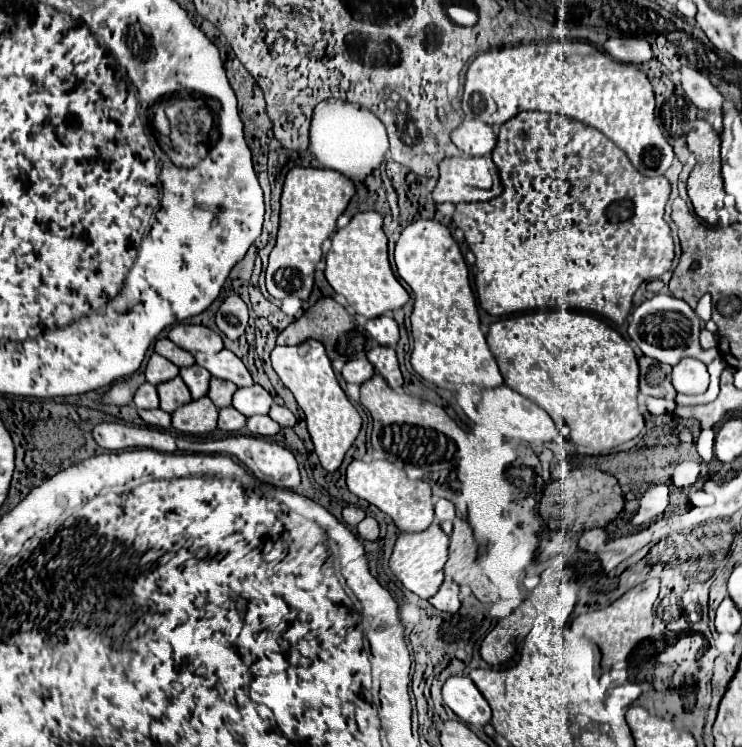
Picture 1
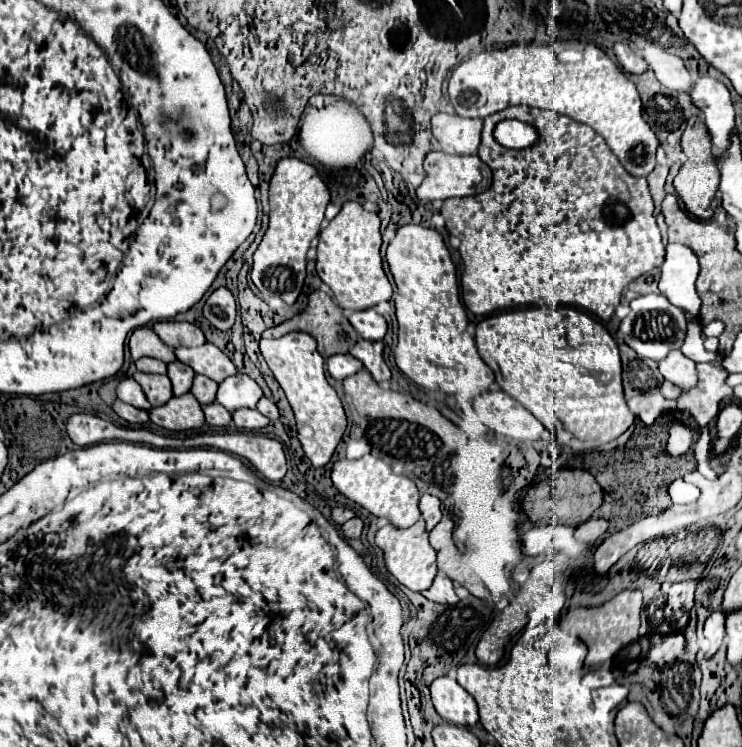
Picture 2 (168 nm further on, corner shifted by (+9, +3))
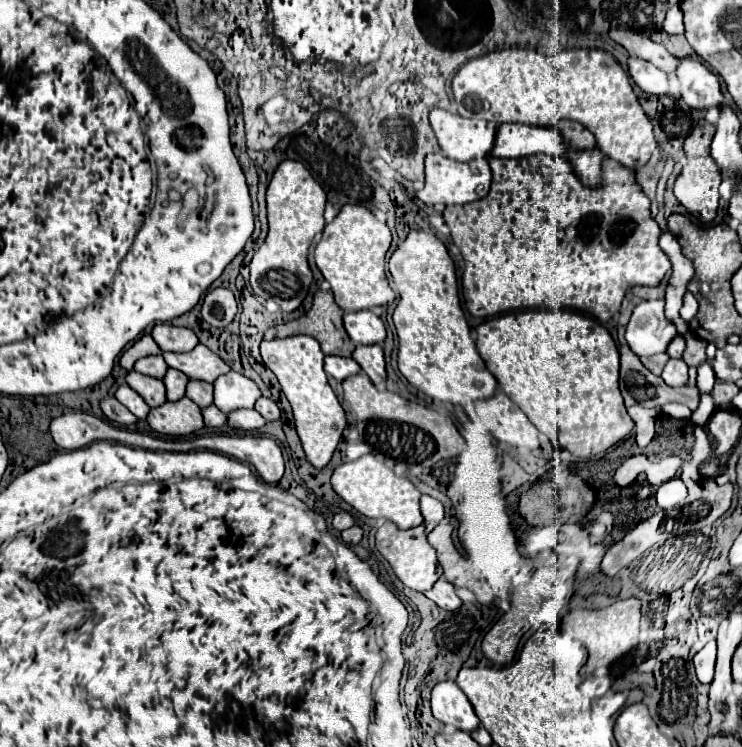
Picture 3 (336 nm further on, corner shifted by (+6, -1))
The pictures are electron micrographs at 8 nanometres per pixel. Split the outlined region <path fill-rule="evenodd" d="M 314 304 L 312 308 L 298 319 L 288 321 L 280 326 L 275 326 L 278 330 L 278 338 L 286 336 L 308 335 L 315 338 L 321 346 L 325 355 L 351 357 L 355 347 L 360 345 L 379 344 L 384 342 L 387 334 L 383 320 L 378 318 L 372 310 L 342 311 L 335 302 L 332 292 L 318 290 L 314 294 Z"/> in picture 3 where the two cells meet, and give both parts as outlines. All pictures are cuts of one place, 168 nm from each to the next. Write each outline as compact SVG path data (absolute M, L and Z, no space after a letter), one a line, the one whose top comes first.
M319 289L313 299L314 304L306 314L275 326L278 338L312 336L319 342L323 354L351 357L355 347L343 326L344 311L336 304L334 294Z
M372 310L345 311L343 326L354 347L379 344L384 342L387 336L383 320Z

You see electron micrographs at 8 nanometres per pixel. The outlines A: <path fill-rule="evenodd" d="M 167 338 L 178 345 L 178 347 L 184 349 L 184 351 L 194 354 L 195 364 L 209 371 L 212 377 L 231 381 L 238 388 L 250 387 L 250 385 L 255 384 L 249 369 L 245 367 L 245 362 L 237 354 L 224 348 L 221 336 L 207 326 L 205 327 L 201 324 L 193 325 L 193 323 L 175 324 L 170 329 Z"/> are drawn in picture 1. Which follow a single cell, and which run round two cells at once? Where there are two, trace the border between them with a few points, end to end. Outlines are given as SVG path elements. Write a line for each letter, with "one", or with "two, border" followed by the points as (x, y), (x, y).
A: two, border (223, 348), (213, 353), (199, 351), (194, 354)

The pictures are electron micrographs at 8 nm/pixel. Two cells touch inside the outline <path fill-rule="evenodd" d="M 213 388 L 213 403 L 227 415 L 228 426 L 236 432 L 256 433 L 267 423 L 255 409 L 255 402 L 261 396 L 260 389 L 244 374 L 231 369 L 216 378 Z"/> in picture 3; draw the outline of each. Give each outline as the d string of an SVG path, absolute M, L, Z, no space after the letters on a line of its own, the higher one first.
M232 369L216 378L213 388L213 403L226 415L239 408L255 409L255 402L261 396L253 380Z
M239 408L227 414L228 426L238 433L256 433L266 423L266 419L256 409Z

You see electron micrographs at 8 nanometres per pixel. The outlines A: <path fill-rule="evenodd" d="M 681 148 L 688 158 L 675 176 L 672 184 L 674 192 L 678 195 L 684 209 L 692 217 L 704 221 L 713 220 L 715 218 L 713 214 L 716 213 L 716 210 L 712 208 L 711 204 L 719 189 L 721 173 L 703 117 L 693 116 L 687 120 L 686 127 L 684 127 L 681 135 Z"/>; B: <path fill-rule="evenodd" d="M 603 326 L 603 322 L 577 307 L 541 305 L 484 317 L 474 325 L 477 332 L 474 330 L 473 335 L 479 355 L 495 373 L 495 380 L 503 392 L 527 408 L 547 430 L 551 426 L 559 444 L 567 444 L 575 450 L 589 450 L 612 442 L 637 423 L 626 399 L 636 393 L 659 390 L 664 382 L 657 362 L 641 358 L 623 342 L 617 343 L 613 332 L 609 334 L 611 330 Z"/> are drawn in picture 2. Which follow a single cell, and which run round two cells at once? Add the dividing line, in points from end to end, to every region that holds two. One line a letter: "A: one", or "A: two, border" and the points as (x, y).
A: one
B: two, border (619, 343), (617, 347), (621, 363), (621, 383), (623, 395), (626, 398)

